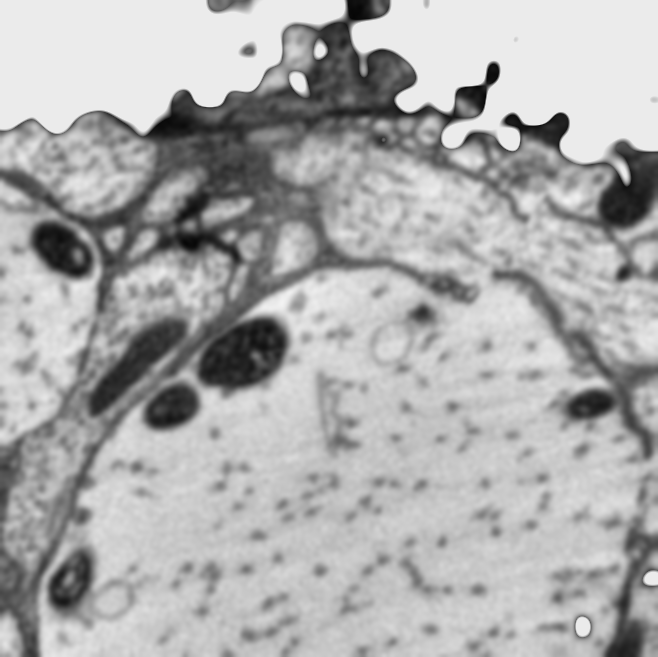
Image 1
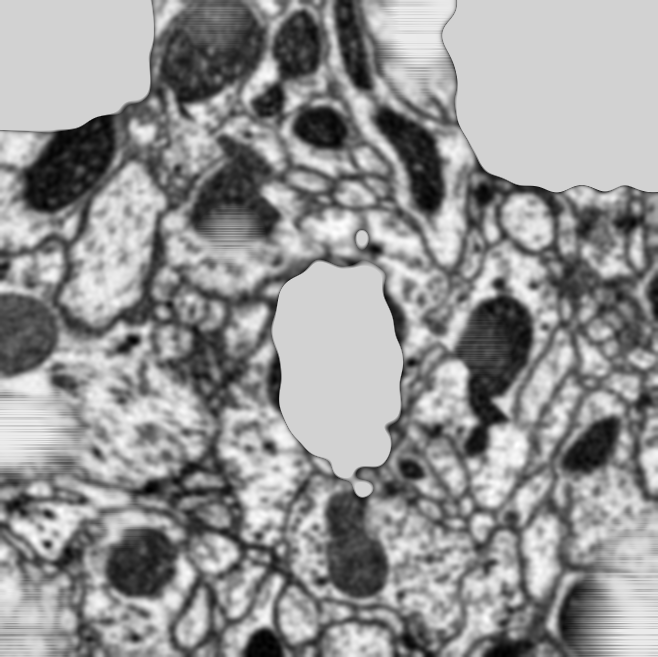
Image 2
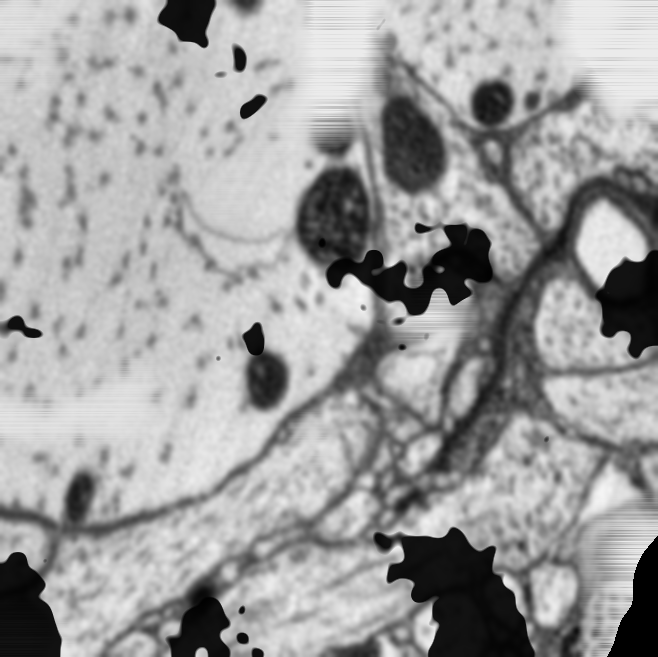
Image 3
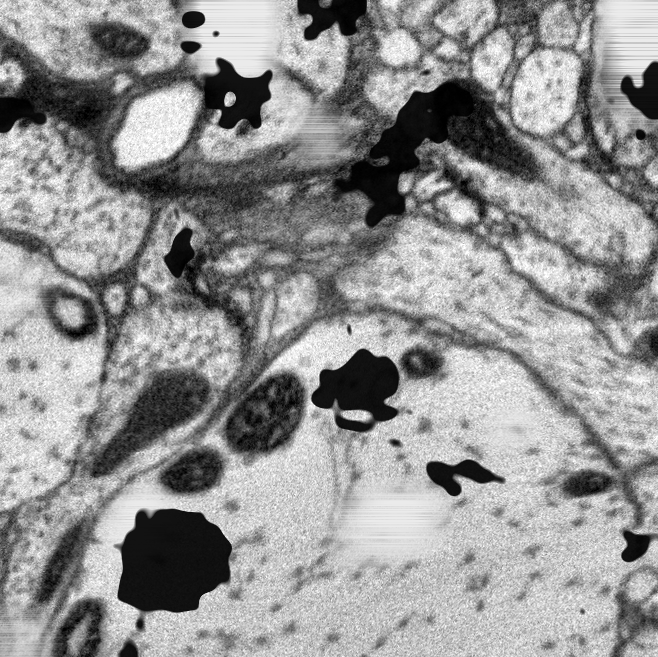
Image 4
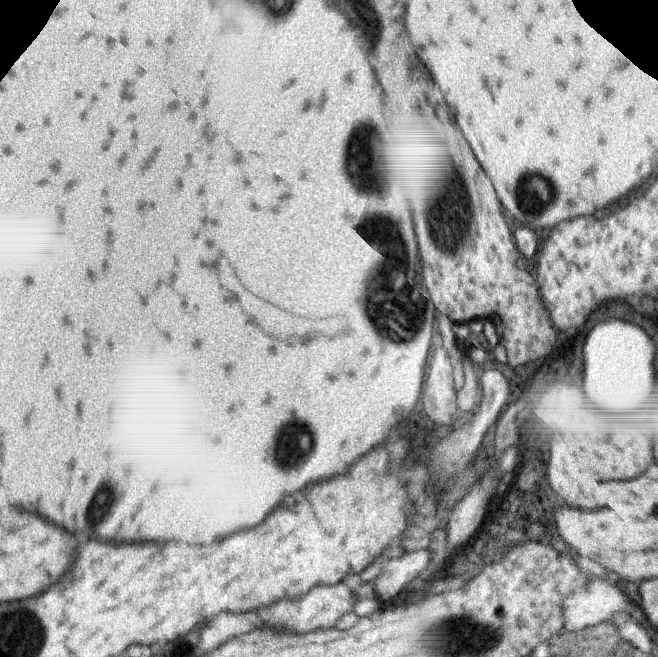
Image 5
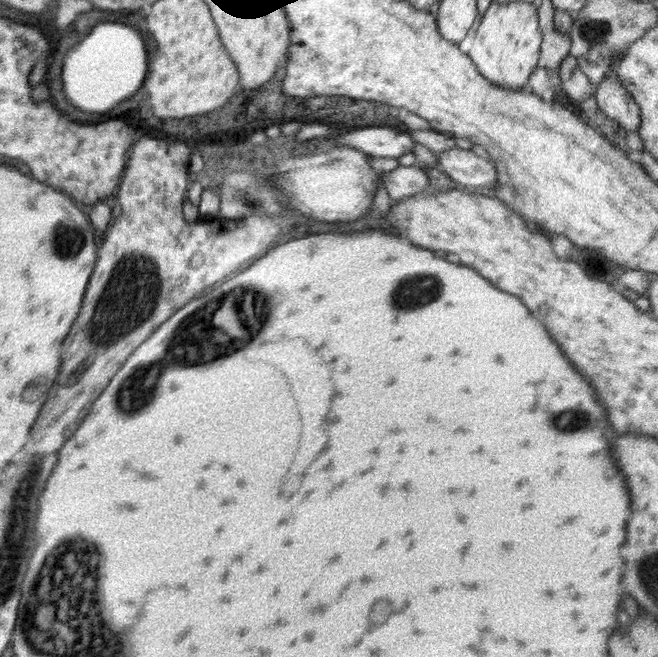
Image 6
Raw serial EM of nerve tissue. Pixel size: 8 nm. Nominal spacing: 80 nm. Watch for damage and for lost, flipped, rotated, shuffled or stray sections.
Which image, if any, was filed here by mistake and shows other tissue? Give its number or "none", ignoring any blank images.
2

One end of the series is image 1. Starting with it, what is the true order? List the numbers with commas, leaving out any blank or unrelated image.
1, 4, 5, 3, 6

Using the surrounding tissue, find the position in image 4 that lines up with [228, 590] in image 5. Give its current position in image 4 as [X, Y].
[579, 339]

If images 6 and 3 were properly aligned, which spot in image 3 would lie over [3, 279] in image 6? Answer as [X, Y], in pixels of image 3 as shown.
[487, 33]

